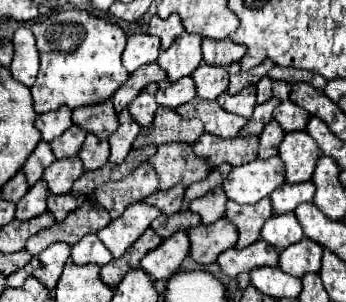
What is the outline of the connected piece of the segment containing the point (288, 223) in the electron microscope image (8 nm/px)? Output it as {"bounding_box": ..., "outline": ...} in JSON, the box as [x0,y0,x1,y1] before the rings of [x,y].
{"bounding_box":[261,212,303,250],"outline":[[[295,212],[289,214],[273,214],[261,230],[261,238],[275,248],[283,250],[303,238],[303,228],[295,216]]]}

